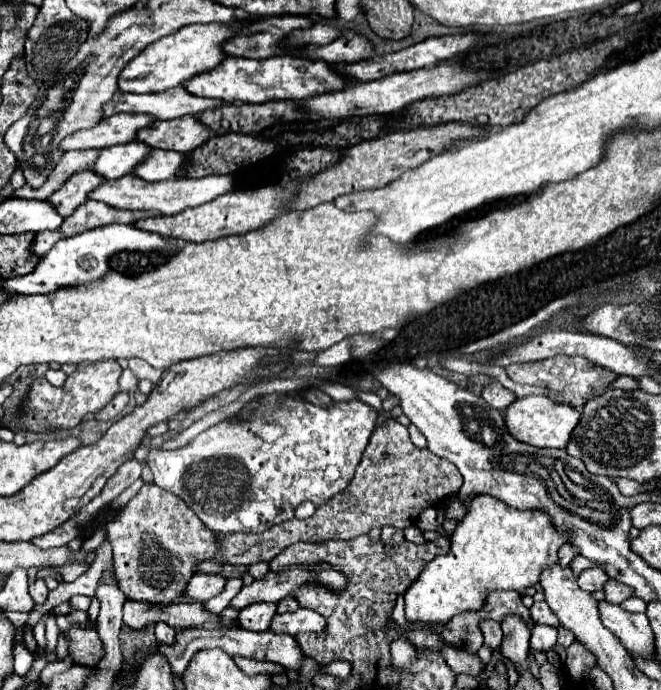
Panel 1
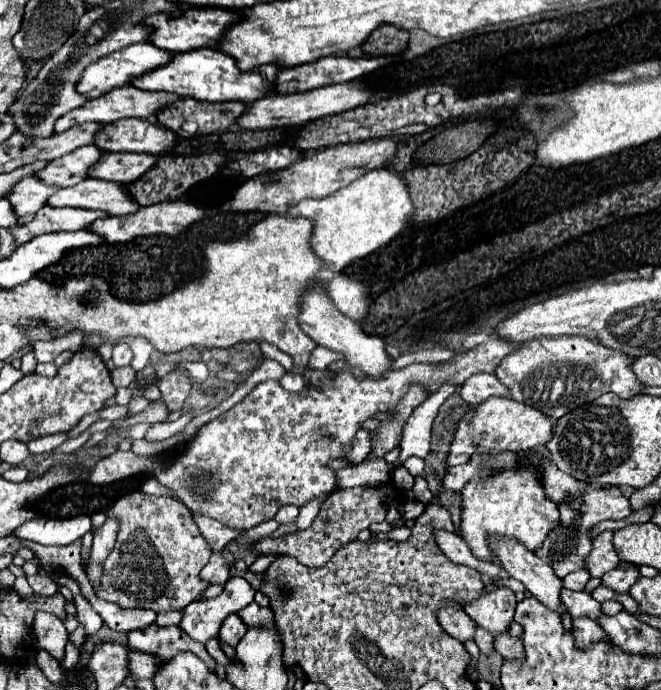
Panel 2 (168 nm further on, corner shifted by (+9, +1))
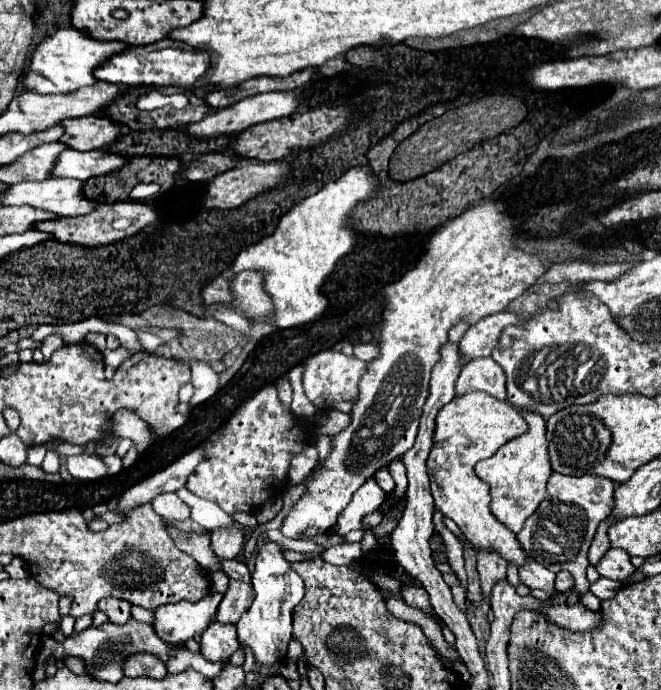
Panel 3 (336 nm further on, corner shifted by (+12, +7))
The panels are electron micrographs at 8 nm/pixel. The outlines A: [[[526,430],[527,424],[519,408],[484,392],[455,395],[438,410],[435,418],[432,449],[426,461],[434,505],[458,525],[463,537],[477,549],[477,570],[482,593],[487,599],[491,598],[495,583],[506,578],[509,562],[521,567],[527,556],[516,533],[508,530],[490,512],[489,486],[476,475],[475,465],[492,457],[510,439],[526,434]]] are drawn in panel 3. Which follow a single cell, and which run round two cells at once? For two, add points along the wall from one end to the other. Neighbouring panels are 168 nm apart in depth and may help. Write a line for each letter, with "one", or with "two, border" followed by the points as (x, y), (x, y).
A: two, border (477, 550), (494, 550), (508, 562)

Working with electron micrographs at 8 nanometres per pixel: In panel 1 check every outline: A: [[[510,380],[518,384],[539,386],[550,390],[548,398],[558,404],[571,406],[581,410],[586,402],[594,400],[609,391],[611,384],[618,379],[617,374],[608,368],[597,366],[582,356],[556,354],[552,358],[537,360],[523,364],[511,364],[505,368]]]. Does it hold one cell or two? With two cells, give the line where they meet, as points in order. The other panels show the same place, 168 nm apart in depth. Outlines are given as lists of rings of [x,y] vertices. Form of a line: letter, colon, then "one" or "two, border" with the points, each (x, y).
A: one

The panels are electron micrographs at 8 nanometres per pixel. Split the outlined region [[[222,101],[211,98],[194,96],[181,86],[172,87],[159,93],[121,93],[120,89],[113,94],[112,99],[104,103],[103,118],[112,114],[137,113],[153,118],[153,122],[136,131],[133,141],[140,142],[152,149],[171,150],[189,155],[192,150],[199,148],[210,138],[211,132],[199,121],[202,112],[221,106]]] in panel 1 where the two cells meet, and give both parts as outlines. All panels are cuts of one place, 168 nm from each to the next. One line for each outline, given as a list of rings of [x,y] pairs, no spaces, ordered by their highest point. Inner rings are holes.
[[[181,86],[159,93],[121,93],[120,89],[112,99],[104,103],[103,118],[112,114],[145,114],[156,120],[175,120],[183,116],[200,117],[202,112],[221,106],[222,101],[194,96]]]
[[[195,116],[156,120],[136,131],[133,141],[152,149],[171,150],[189,155],[210,138],[211,132]]]

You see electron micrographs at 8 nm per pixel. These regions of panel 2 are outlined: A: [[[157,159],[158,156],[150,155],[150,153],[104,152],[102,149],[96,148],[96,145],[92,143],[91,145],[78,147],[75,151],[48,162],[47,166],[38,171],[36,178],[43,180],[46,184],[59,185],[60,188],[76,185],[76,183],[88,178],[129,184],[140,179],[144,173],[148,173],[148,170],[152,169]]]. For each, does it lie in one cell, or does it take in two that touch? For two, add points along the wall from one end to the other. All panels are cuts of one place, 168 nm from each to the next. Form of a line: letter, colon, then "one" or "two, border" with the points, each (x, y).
A: two, border (105, 152), (89, 170), (90, 177)

